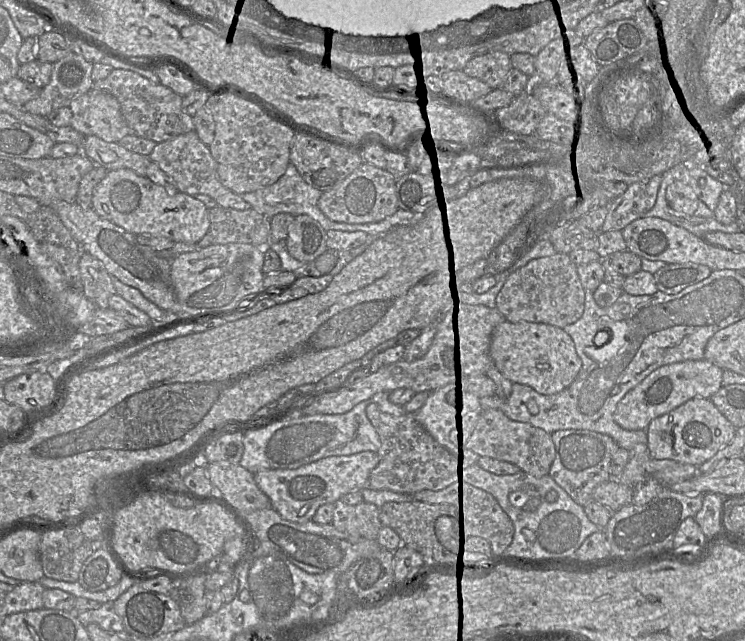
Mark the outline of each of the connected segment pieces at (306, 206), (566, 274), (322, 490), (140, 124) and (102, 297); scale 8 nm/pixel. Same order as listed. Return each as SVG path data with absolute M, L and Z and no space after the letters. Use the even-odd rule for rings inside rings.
M287 165L284 174L273 184L264 188L258 189L253 192L242 193L239 196L246 202L248 202L254 210L270 219L278 213L289 213L293 216L306 214L313 220L317 221L324 230L341 230L341 231L362 231L367 233L369 236L377 236L391 227L400 223L409 223L413 221L418 214L410 211L398 209L393 215L383 219L379 222L366 223L366 224L350 224L335 222L325 216L318 208L318 200L321 196L321 191L307 184L300 176L298 171L292 166Z
M555 253L549 257L530 260L514 271L506 280L496 297L496 308L509 322L544 323L563 328L578 321L584 312L586 292L577 273L577 265L570 261L568 254Z
M376 452L330 456L296 469L270 469L254 474L259 489L270 499L271 507L285 520L303 523L312 520L323 504L334 504L345 494L368 487L372 470L379 463Z
M113 69L106 78L93 82L93 89L108 92L118 100L122 116L134 135L159 143L194 130L192 116L181 109L180 95L162 84L153 84L135 72Z
M83 251L79 260L83 294L98 308L109 308L109 298L116 293L111 275L104 265L88 252Z

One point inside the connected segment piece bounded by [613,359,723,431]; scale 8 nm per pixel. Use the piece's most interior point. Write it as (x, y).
(669, 386)

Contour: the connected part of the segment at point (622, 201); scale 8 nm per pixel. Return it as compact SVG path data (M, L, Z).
M662 175L647 181L633 183L625 193L613 199L600 232L622 231L631 222L642 218L655 204Z

